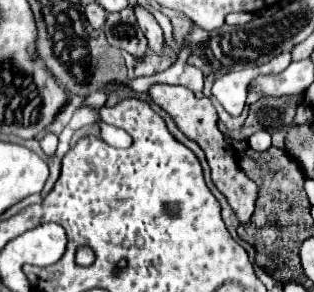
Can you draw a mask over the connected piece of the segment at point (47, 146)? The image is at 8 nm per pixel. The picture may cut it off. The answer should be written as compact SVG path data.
M47 131L39 143L41 143L41 149L51 157L55 153L55 147L57 147L57 135L51 133L51 131Z

